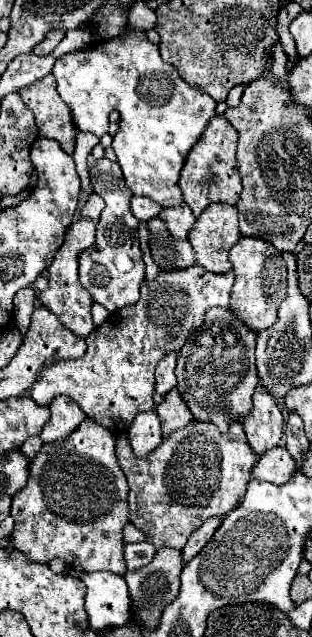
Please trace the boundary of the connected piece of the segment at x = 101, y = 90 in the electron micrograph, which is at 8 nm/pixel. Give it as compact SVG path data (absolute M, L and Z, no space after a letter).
M125 31L125 35L107 39L97 47L65 53L55 61L53 75L57 93L71 109L77 133L89 131L102 137L109 130L109 113L113 109L121 113L113 151L117 153L127 187L135 195L161 203L161 207L181 205L179 171L185 155L197 143L197 135L205 131L209 119L215 115L217 103L181 79L161 59L157 45L149 43L143 31Z

